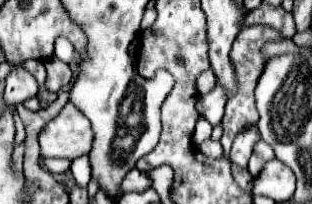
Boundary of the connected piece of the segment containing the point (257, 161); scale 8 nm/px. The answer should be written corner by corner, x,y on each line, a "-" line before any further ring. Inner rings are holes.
259,141
259,143
255,145
255,151
253,151
251,159
249,159
249,167
247,167
249,173
251,173
253,177
257,177
259,171
263,169
263,165
265,165
267,161
271,161
271,159
275,159
275,153
271,151
271,145

